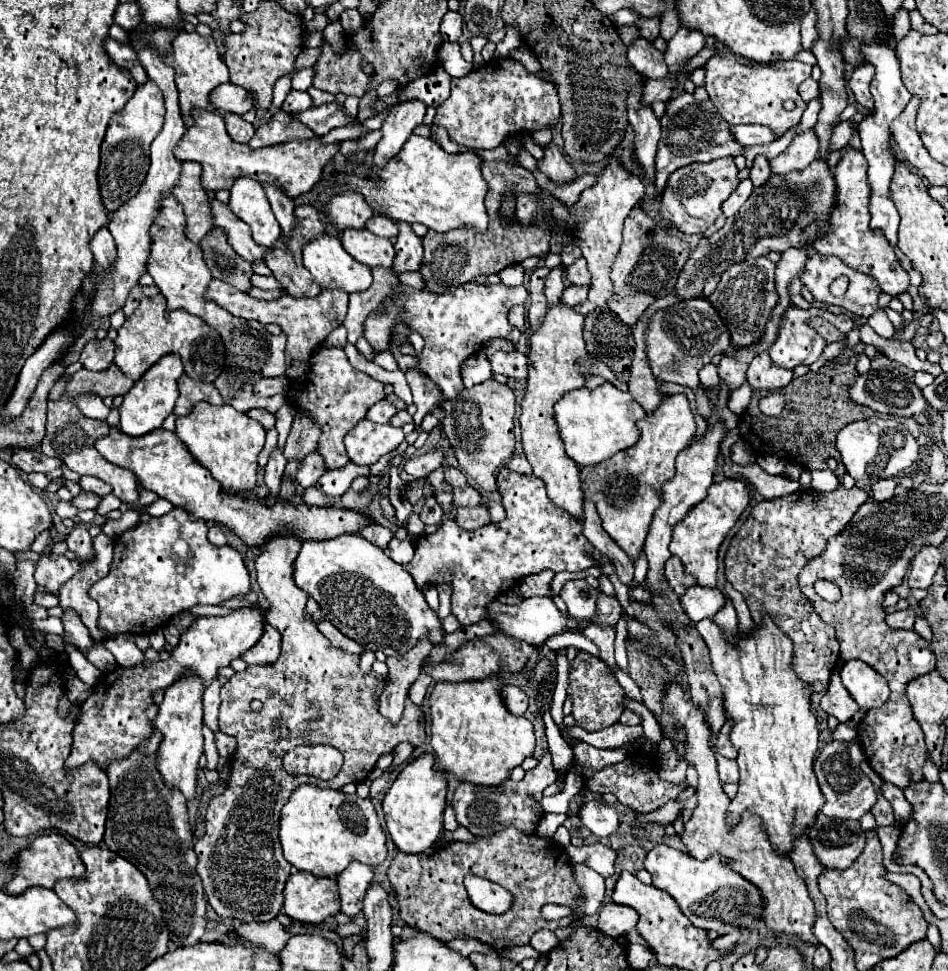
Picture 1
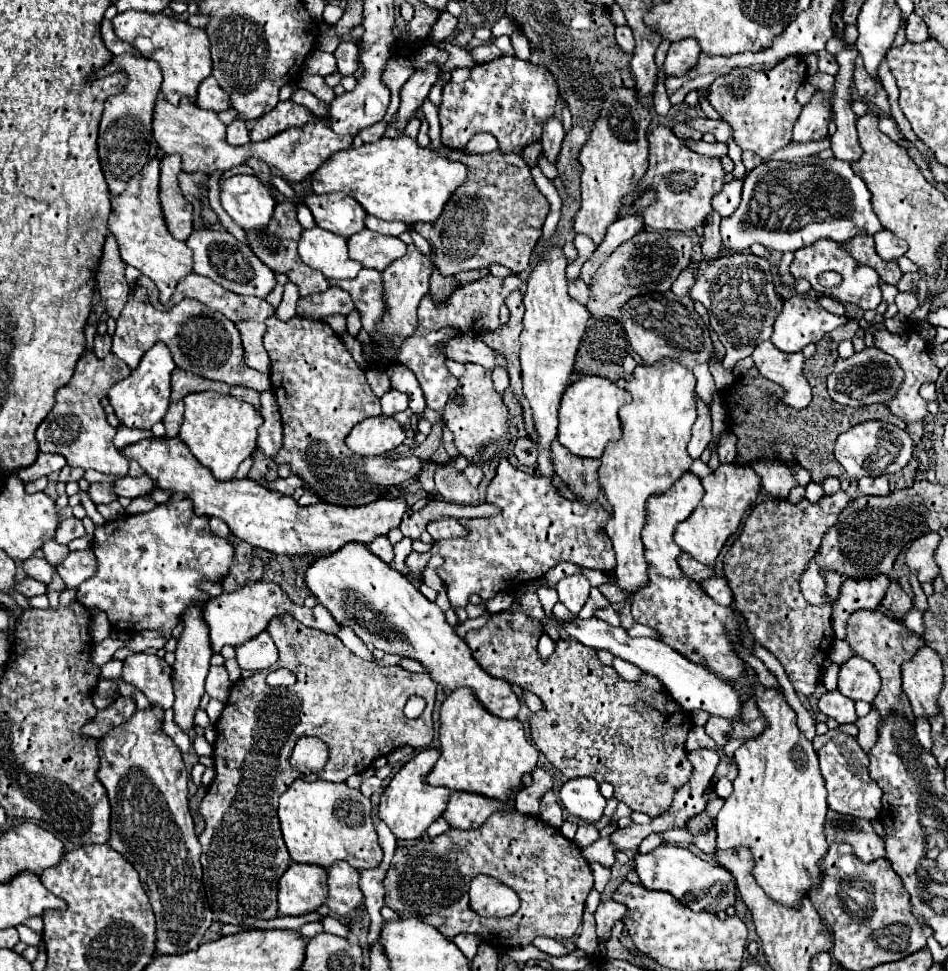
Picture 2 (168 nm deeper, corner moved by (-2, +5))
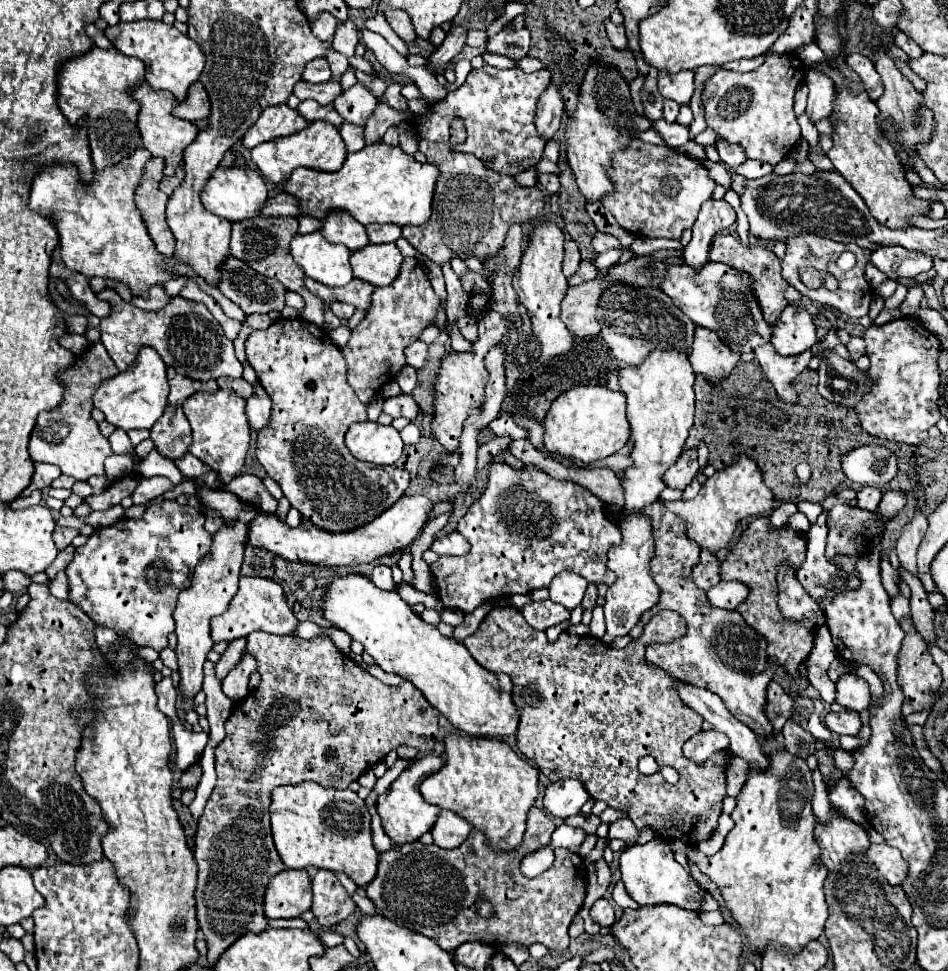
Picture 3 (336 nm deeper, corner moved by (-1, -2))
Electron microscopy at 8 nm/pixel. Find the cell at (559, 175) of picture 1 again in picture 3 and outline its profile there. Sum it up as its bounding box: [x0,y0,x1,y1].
[534,84,564,140]

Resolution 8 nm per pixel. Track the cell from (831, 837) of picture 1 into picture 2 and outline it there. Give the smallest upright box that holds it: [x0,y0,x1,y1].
[825,811,885,863]

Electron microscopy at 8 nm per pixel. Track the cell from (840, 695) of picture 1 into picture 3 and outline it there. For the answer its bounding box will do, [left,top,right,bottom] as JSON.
[824,710,862,736]

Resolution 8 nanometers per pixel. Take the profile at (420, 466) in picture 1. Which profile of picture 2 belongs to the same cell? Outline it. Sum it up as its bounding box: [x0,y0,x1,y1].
[263,315,421,507]

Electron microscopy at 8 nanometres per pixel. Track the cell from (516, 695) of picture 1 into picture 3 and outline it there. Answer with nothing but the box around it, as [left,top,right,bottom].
[320,574,518,738]

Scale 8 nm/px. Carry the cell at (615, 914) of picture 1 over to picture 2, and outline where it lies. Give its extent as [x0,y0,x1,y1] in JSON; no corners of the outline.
[595,901,627,941]

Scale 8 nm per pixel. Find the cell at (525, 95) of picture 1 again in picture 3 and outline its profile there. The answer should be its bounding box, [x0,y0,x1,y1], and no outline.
[416,66,550,176]

